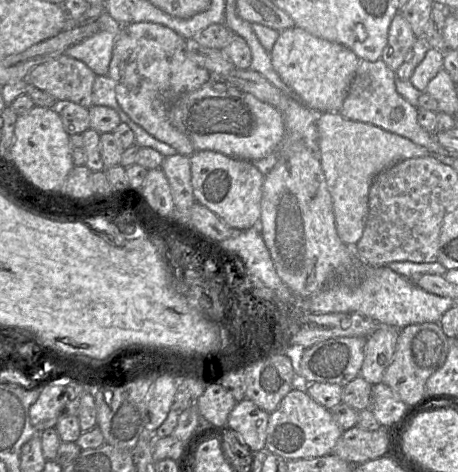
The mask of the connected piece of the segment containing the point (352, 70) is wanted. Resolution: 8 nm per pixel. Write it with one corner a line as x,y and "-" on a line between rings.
297,26
279,33
270,58
275,72
299,96
300,102
318,113
340,111
360,63
360,59
349,48
315,37

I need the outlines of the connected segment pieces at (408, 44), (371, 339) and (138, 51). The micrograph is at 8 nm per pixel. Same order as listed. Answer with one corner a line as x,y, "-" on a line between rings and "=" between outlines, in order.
399,11
391,21
388,42
382,51
381,59
388,68
396,72
407,60
407,54
412,50
416,39
409,23
=
380,325
366,339
364,360
359,376
369,384
382,382
385,370
392,362
400,330
390,325
=
137,22
123,25
114,42
107,76
114,84
119,105
135,123
159,141
173,147
179,154
191,156
195,152
190,139
172,125
169,111
180,96
200,88
213,76
208,70
196,65
188,58
183,37
157,23

